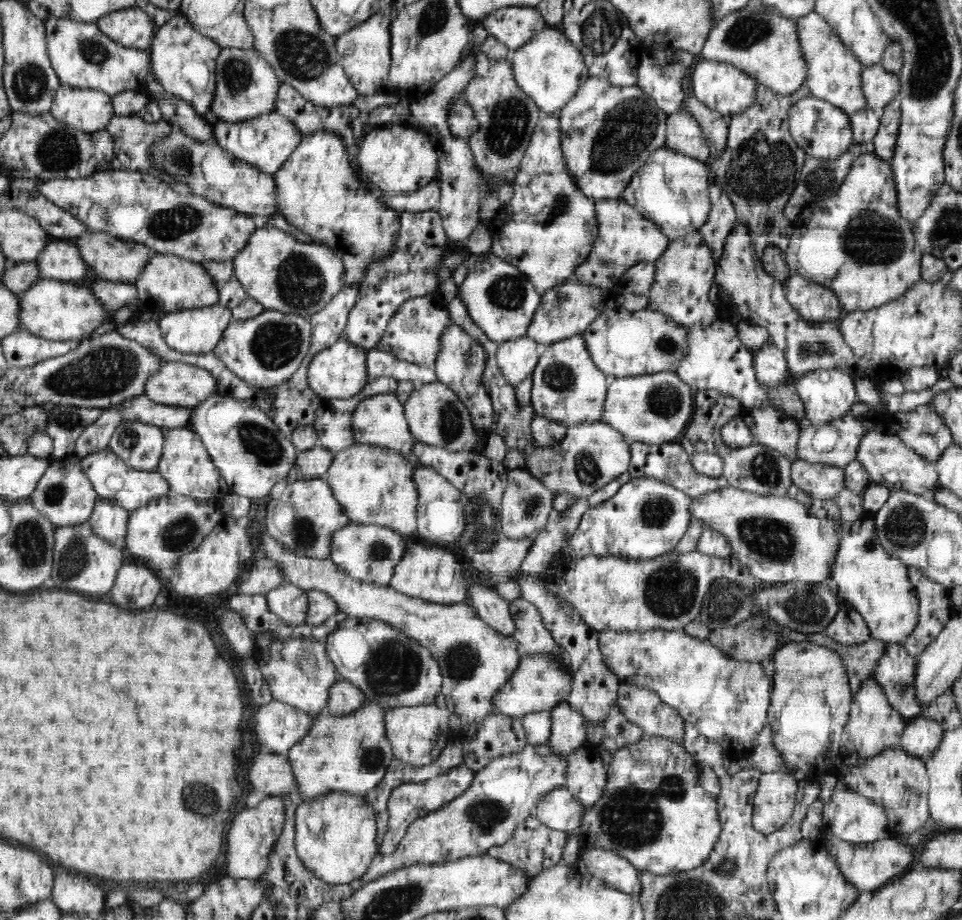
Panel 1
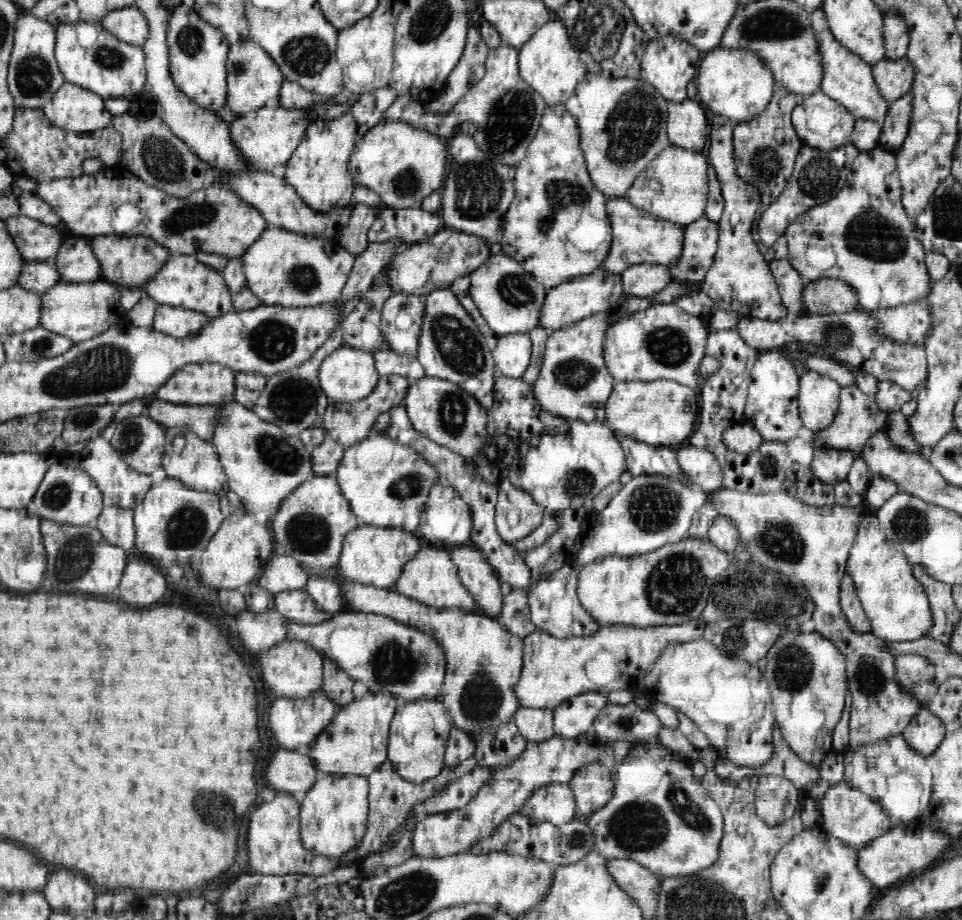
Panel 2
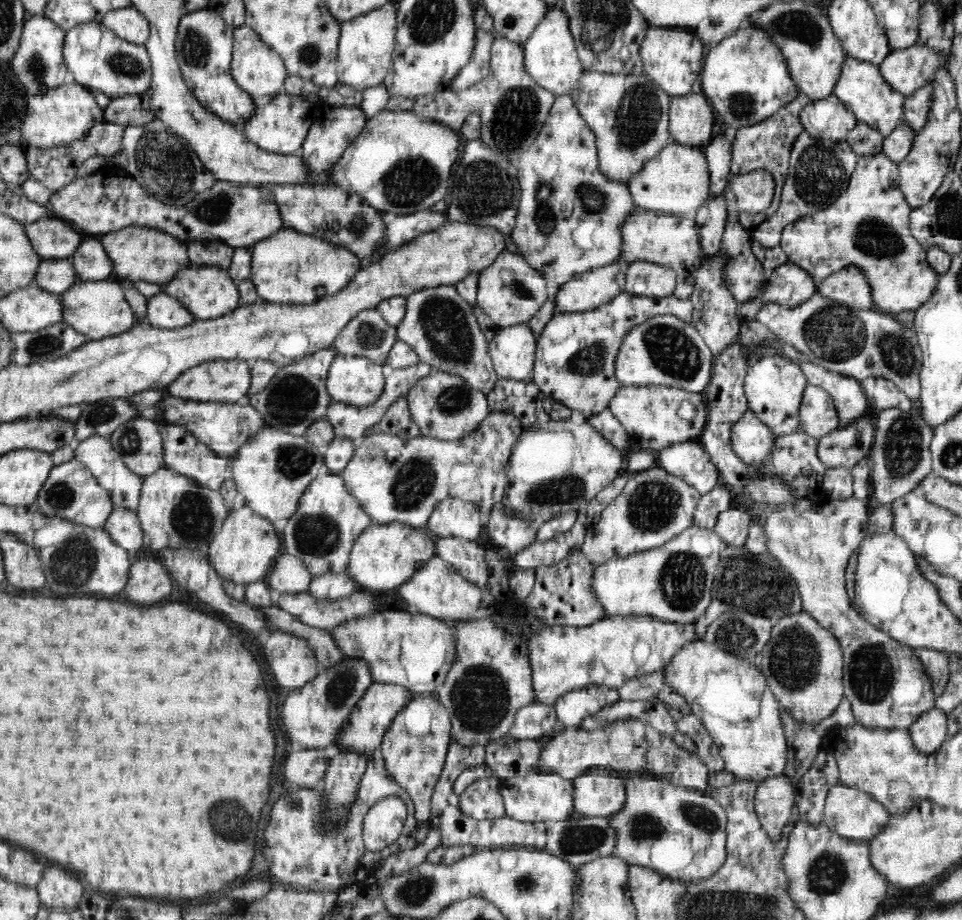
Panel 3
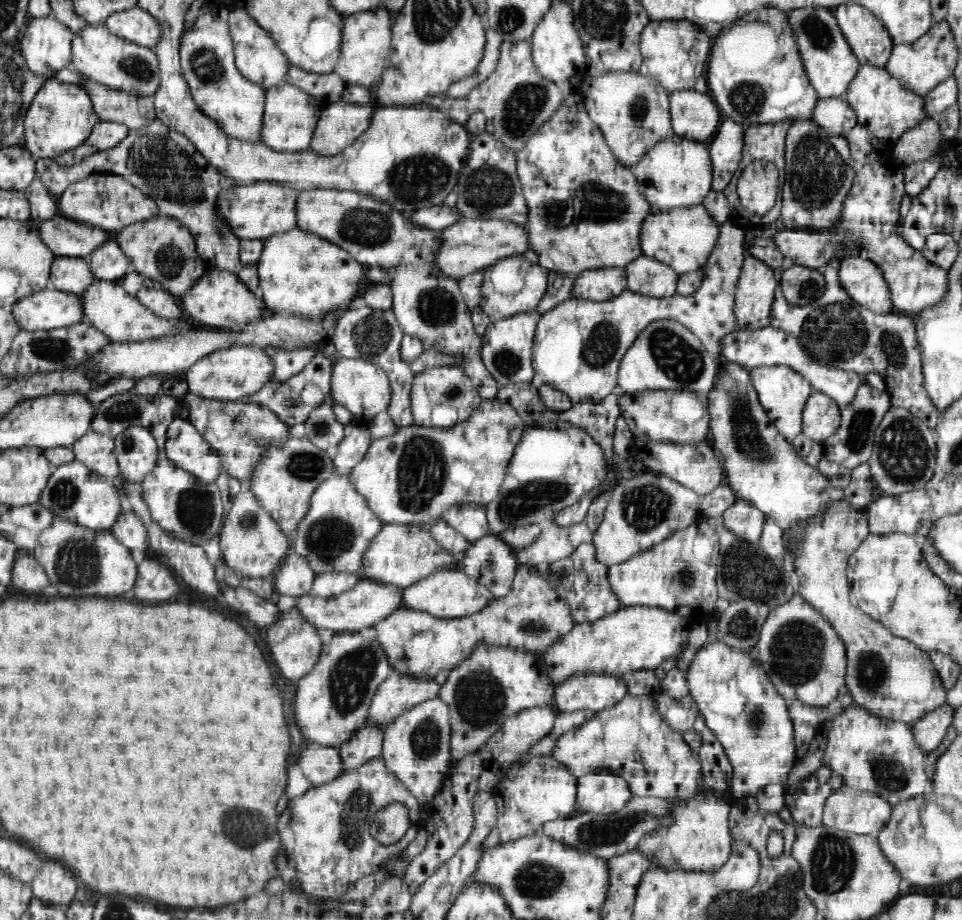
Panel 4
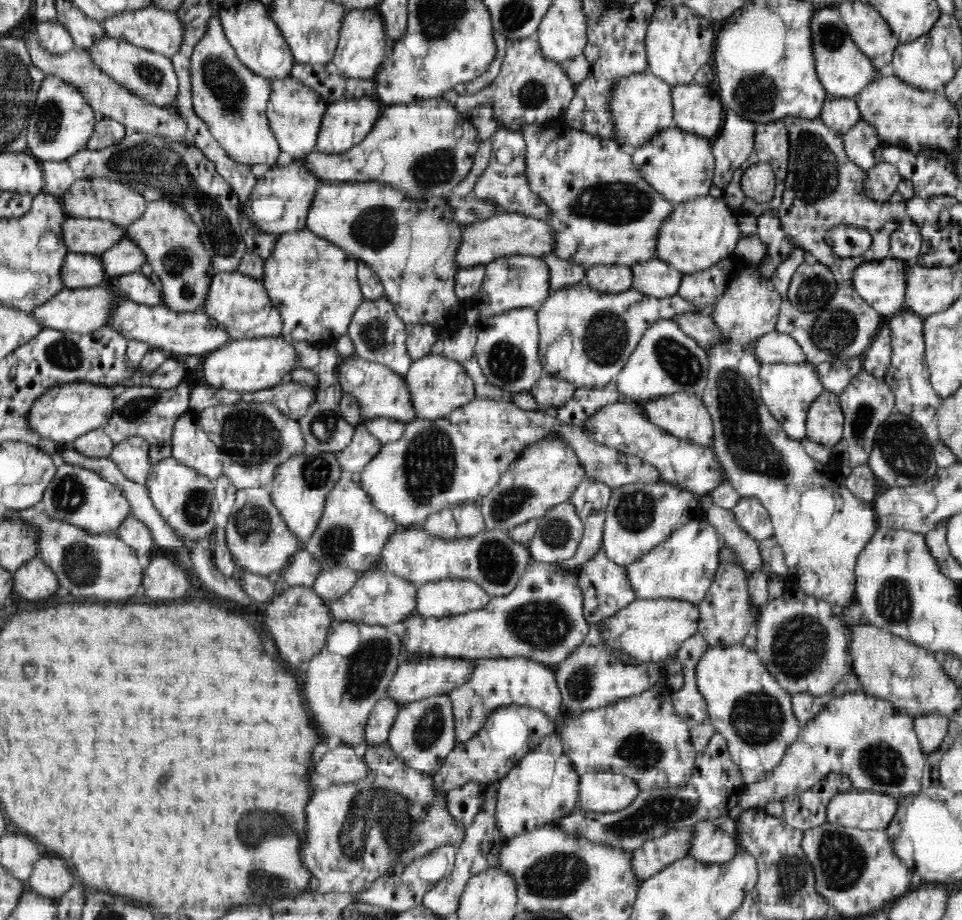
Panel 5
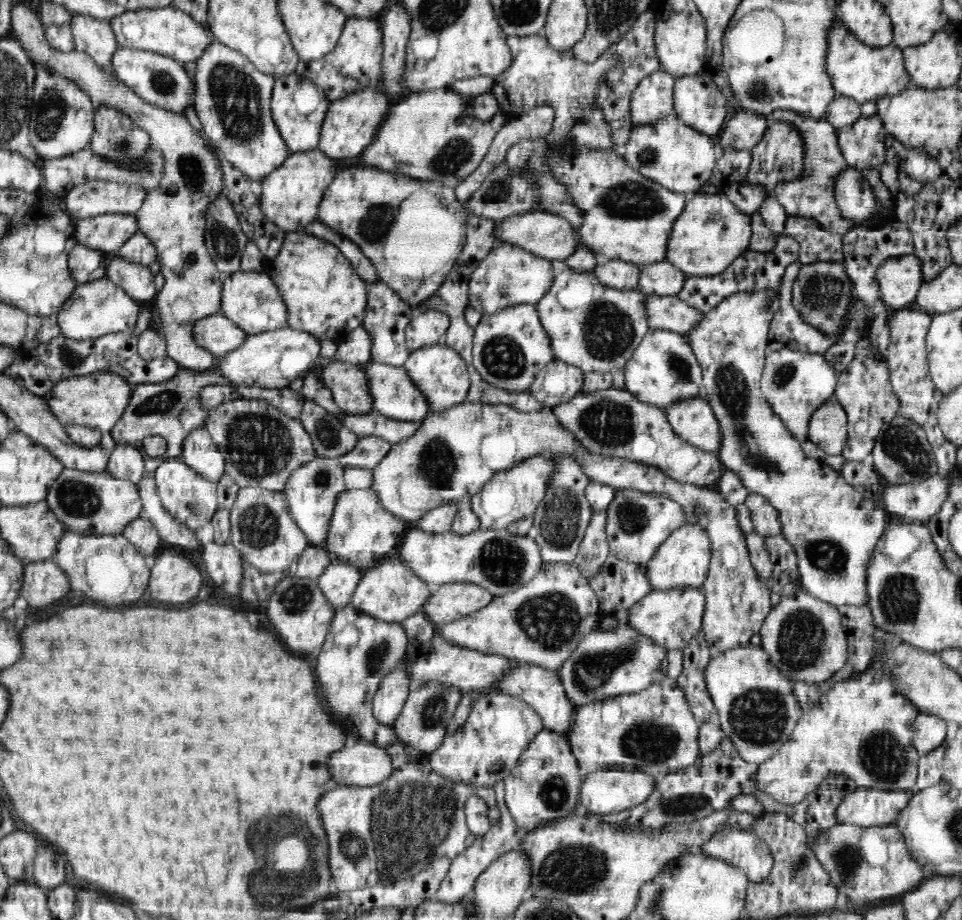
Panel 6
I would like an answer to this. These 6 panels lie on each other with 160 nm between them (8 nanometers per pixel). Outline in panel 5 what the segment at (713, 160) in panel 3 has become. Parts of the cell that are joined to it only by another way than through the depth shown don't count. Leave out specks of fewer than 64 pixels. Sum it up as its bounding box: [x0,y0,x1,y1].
[711,109,756,188]

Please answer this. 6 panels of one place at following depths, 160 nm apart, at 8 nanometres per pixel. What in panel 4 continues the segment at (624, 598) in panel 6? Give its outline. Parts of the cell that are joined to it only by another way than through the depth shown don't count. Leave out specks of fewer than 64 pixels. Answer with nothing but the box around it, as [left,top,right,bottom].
[546,541,622,623]

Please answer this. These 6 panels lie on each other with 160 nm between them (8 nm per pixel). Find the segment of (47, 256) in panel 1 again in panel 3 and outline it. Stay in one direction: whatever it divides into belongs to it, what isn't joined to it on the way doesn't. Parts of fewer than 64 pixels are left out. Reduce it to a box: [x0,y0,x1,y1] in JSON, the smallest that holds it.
[69,239,114,281]

